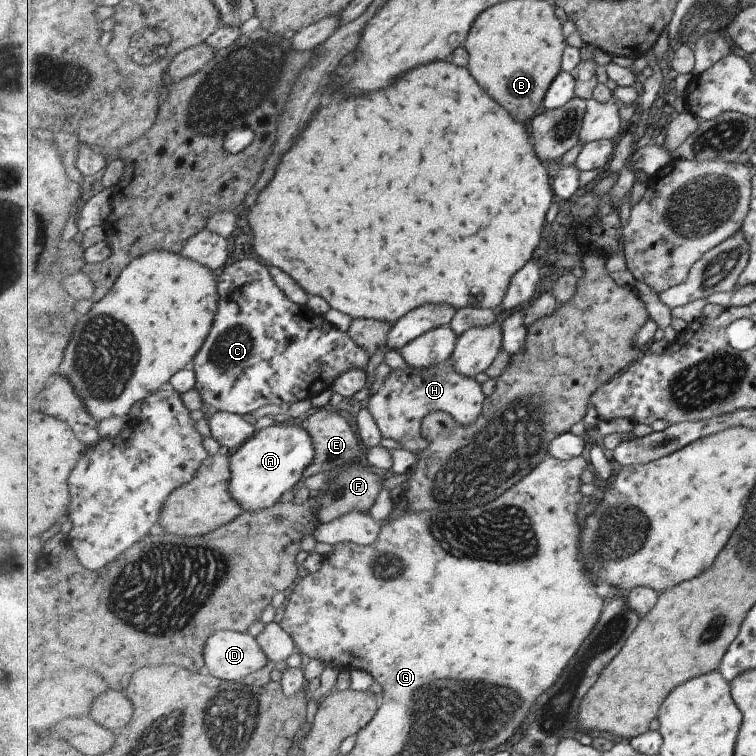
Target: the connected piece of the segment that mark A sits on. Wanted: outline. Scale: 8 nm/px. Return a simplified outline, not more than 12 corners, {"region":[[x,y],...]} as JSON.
{"region":[[301,422],[257,431],[231,458],[244,512],[302,484],[316,445]]}

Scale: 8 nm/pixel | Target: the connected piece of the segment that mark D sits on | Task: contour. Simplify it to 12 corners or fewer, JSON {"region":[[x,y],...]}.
{"region":[[244,630],[216,631],[207,673],[239,682],[271,661]]}

